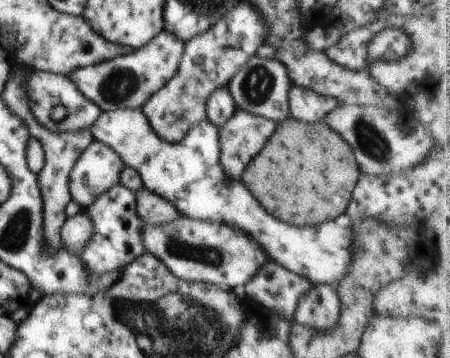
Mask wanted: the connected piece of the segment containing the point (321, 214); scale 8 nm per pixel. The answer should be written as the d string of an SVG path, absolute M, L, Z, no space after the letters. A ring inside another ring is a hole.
M289 117L276 124L269 143L249 163L241 180L245 181L249 191L259 191L253 193L255 199L273 217L291 225L317 225L335 219L345 211L361 176L351 147L335 131L331 131L327 124L305 123ZM269 199L273 199L277 205L273 203L271 207Z

